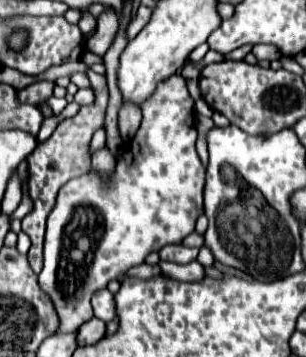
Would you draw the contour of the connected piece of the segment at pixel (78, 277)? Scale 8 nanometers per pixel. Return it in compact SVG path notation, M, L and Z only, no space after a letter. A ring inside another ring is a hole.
M180 74L166 78L158 84L156 92L142 108L142 124L136 136L124 146L124 154L116 164L116 172L110 184L102 184L96 172L70 180L60 188L56 206L48 216L46 240L44 240L44 268L38 274L40 288L50 296L60 326L58 332L76 332L86 320L92 318L90 298L94 292L106 288L106 284L126 274L132 266L144 262L150 252L158 252L166 244L182 242L194 232L196 218L204 212L204 166L196 154L196 114L194 100L188 94L186 80Z

